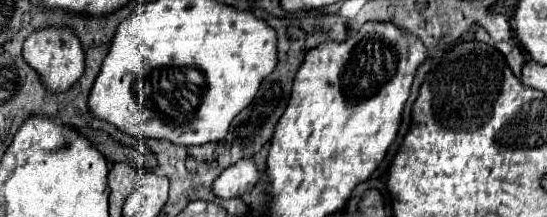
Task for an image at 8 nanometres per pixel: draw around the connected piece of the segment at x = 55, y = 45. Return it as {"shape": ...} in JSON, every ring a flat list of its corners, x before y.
{"shape":[[49,26,49,28,35,30,33,34,27,36,25,46,23,46,23,58,25,58,25,62,29,62,29,66,33,66,41,74,41,78,49,90,63,92,63,90,71,88,83,74,85,52,83,52,81,40,75,36,75,32,71,28]]}

